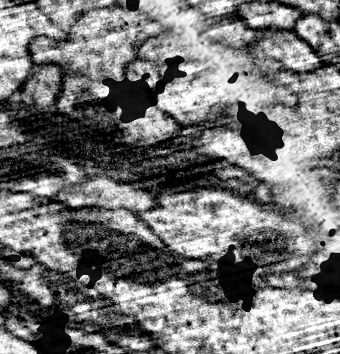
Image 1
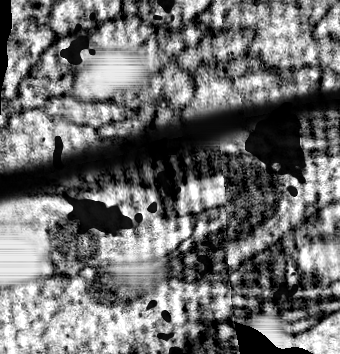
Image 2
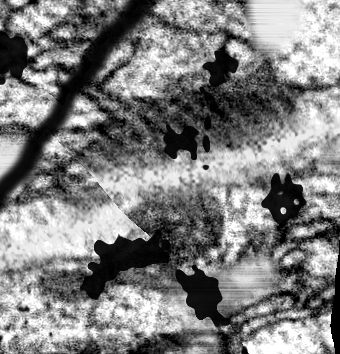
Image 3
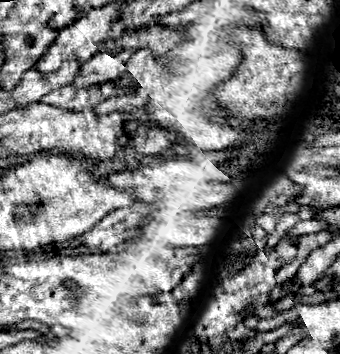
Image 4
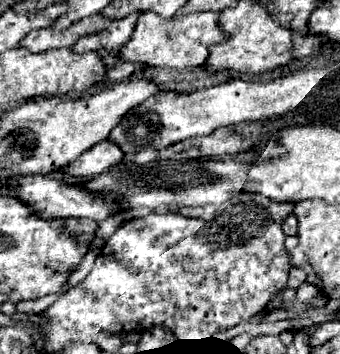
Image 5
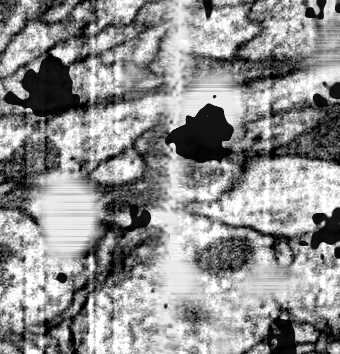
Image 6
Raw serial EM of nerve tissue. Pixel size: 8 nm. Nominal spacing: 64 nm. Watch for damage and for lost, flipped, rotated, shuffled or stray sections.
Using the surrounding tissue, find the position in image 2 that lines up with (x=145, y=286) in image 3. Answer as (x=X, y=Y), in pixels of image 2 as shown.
(x=187, y=281)

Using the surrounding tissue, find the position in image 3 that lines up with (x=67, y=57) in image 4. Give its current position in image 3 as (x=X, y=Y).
(x=7, y=0)

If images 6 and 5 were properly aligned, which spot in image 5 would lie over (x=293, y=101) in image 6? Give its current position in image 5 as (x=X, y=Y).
(x=271, y=102)

